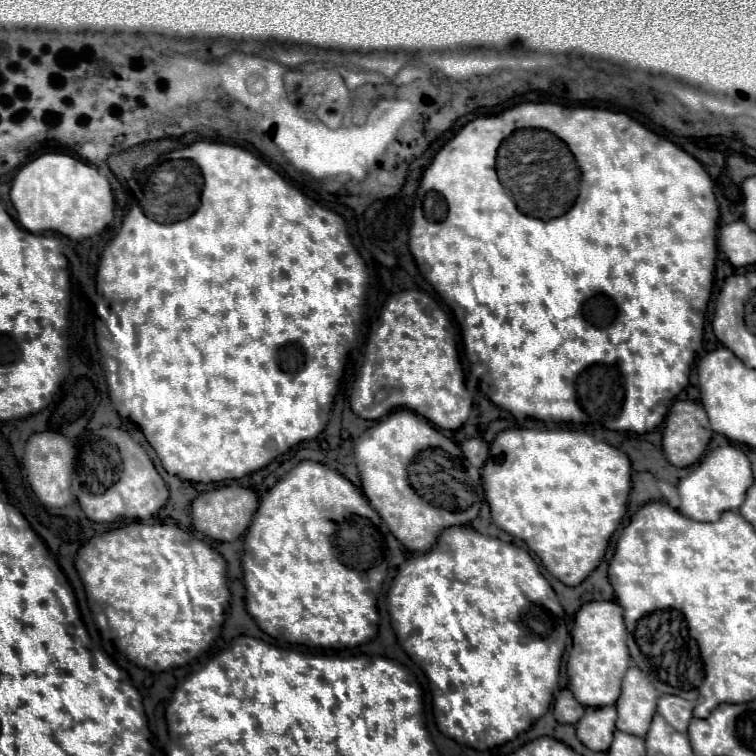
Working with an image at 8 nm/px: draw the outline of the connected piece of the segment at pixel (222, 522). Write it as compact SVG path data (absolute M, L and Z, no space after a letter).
M229 485L229 487L219 487L213 491L201 493L199 497L193 499L193 505L191 505L193 527L211 539L235 541L247 531L253 519L253 513L257 511L257 503L259 503L257 495L251 489L241 485Z

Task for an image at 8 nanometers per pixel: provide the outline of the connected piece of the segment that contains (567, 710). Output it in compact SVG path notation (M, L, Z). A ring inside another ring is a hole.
M563 689L557 699L555 699L555 705L553 705L553 715L559 723L571 723L575 725L579 721L579 717L583 717L585 713L585 707L579 705L573 697L573 693L569 689Z

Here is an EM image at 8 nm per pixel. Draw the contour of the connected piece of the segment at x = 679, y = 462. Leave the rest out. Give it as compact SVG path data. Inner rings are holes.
M675 401L671 405L671 423L669 423L669 413L665 417L665 427L663 427L663 451L675 467L689 467L699 461L699 457L705 453L707 443L711 439L713 431L707 423L707 413L705 409L695 403L695 401Z

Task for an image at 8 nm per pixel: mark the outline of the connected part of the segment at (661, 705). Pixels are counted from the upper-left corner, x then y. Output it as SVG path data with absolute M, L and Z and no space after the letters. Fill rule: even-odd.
M661 695L659 703L657 703L657 713L665 717L665 721L669 725L673 725L679 733L687 733L689 721L691 721L691 711L693 711L695 703L681 699L677 695Z

